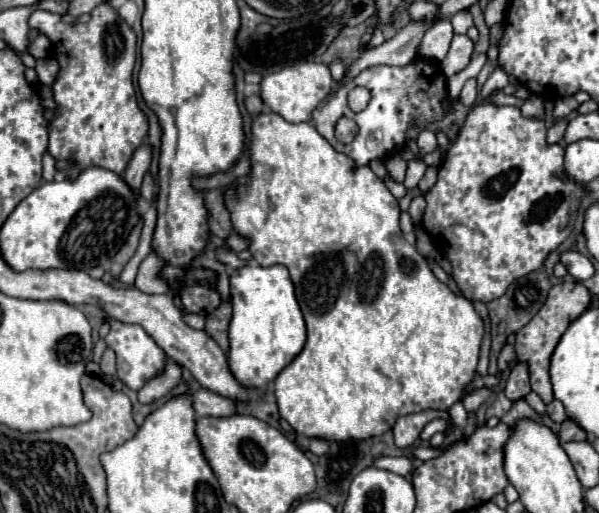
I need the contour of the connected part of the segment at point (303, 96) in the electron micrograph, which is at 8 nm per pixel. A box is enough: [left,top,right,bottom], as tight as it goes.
[261,61,333,123]

